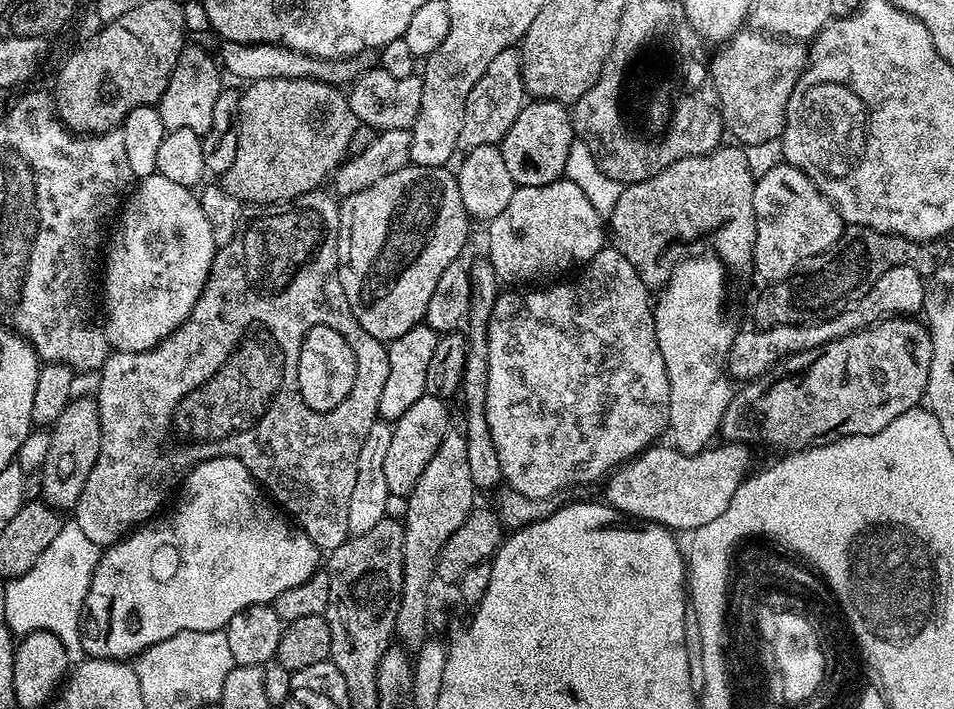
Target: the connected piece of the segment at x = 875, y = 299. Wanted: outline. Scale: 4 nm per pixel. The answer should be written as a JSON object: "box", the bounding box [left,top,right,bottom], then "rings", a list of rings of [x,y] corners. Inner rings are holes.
{"box":[727,266,925,382],"rings":[[[894,266],[886,270],[874,282],[874,286],[852,307],[839,312],[828,320],[818,320],[815,324],[787,324],[786,326],[774,326],[773,328],[761,328],[751,326],[745,332],[737,331],[732,338],[732,349],[728,352],[727,371],[737,381],[747,382],[755,376],[763,376],[771,373],[772,369],[786,356],[793,356],[795,352],[810,350],[822,346],[831,340],[842,338],[851,332],[857,332],[859,328],[866,328],[869,324],[890,316],[915,317],[923,306],[925,281],[910,266]]]}

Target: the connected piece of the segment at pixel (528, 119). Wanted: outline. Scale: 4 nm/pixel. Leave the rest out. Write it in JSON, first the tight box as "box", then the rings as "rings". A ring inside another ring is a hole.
{"box":[498,99,574,188],"rings":[[[533,99],[525,103],[524,109],[514,118],[514,126],[506,130],[498,147],[510,178],[522,188],[537,188],[553,184],[564,176],[566,157],[574,139],[572,117],[565,105],[556,100]]]}

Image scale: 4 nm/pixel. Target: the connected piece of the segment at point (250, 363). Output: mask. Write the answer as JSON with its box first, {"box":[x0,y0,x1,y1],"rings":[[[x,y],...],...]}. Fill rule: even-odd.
{"box":[74,190,390,550],"rings":[[[317,190],[265,212],[268,212],[265,216],[260,216],[249,224],[247,221],[233,240],[217,247],[216,257],[212,259],[210,274],[206,278],[202,294],[192,313],[184,319],[179,328],[174,329],[160,344],[155,344],[153,348],[148,348],[144,352],[113,351],[108,361],[98,369],[100,385],[97,386],[96,392],[94,391],[94,399],[98,406],[102,442],[98,458],[90,470],[90,478],[86,478],[86,486],[82,486],[82,494],[74,509],[76,527],[82,530],[84,537],[97,546],[116,544],[137,526],[153,519],[165,507],[164,499],[168,495],[171,497],[174,489],[183,481],[186,470],[191,469],[193,464],[201,464],[204,460],[214,459],[215,456],[233,456],[235,460],[241,460],[252,471],[256,483],[266,489],[267,495],[316,543],[317,548],[331,550],[347,542],[350,535],[348,530],[350,494],[354,494],[354,481],[358,479],[358,454],[362,454],[362,442],[366,442],[366,434],[370,434],[370,426],[376,424],[380,414],[378,401],[381,400],[382,390],[386,387],[386,374],[390,374],[388,349],[383,343],[373,342],[372,336],[366,334],[366,330],[362,330],[358,318],[354,318],[352,307],[346,298],[346,290],[342,290],[338,262],[340,204],[332,201],[324,190]],[[319,324],[329,324],[334,330],[341,332],[347,340],[355,342],[352,344],[352,353],[356,359],[354,386],[350,394],[346,394],[346,398],[342,398],[342,402],[329,412],[310,410],[310,406],[304,404],[298,386],[298,358],[304,336]]]}

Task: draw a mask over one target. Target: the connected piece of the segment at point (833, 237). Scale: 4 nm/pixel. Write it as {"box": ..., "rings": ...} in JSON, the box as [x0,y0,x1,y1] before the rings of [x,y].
{"box":[752,163,846,282],"rings":[[[779,163],[759,173],[754,190],[756,237],[752,268],[764,282],[789,276],[805,260],[838,242],[846,227],[840,211],[816,189],[816,183],[801,168]]]}

